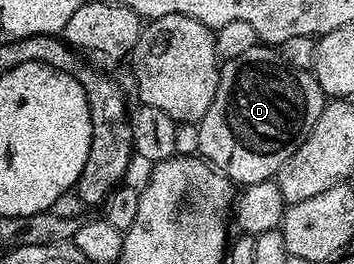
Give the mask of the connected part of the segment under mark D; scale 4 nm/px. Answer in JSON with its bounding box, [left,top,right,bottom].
[197,45,324,188]

